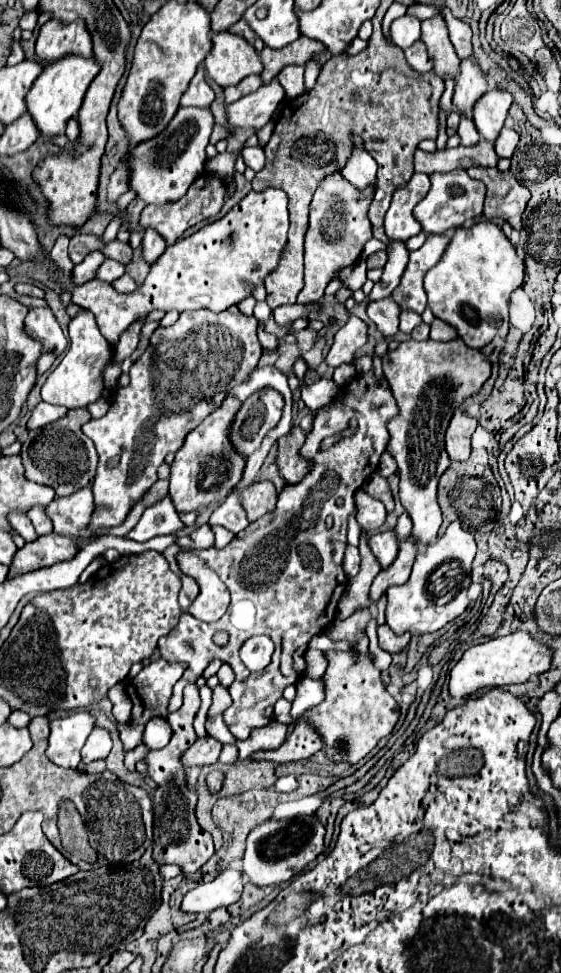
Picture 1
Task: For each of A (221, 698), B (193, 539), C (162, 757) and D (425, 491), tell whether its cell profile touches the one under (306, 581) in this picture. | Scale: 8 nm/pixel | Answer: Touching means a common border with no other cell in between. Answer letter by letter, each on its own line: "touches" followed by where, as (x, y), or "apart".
A: touches (231, 701)
B: touches (202, 549)
C: touches (181, 702)
D: touches (394, 416)

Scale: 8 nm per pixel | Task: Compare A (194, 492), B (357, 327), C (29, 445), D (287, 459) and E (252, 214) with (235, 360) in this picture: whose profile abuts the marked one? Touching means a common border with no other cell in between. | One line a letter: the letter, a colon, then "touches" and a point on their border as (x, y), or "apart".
A: touches (199, 423)
B: apart
C: touches (94, 447)
D: apart
E: touches (209, 309)

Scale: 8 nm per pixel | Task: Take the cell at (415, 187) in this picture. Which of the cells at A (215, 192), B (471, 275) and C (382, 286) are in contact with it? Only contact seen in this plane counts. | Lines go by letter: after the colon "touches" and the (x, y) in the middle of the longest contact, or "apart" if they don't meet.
A: apart
B: apart
C: touches (397, 239)

